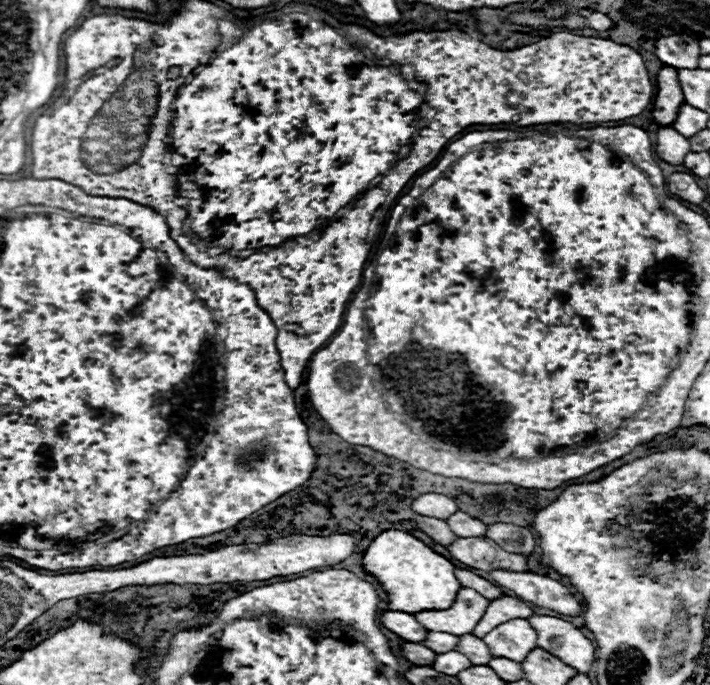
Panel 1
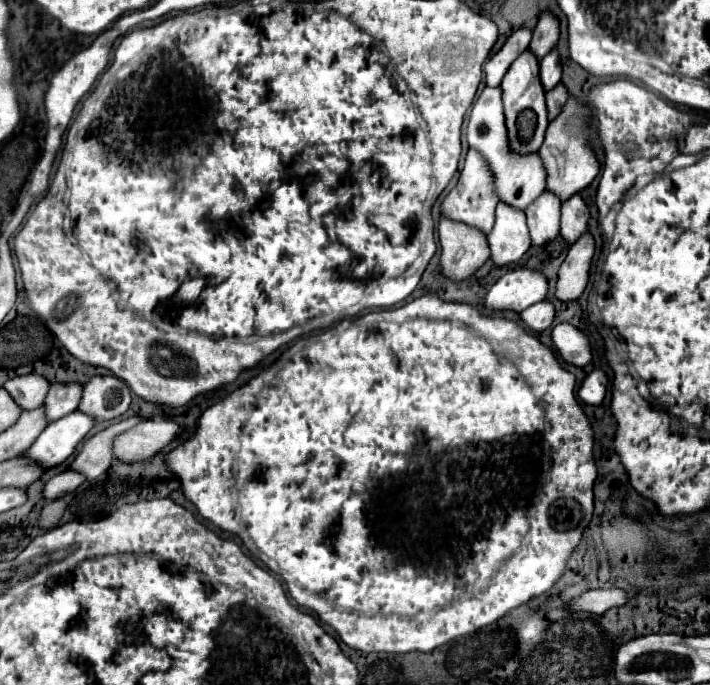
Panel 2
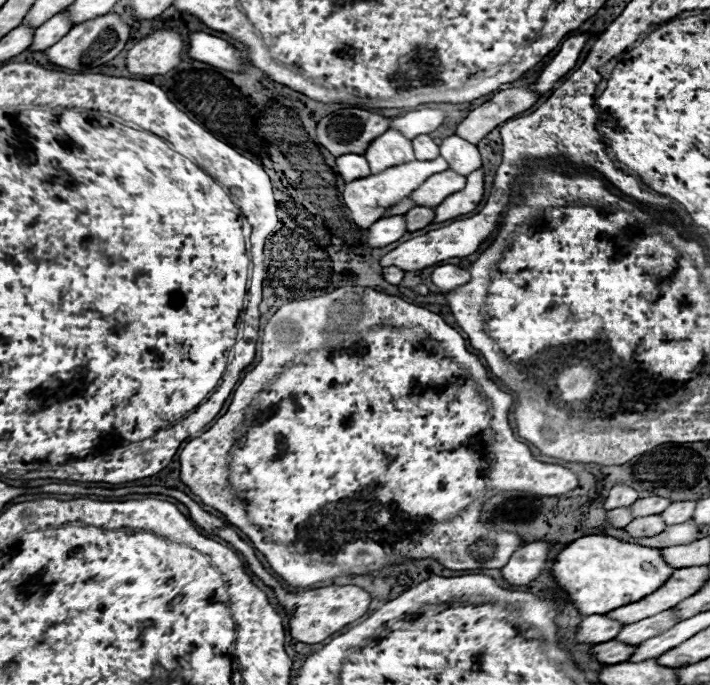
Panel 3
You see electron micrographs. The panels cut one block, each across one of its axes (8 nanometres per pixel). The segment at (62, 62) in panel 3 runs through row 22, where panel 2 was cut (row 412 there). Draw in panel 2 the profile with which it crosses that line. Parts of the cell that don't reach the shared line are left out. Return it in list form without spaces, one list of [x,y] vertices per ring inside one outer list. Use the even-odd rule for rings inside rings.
[[[96,376],[82,386],[78,410],[96,422],[120,418],[130,408],[132,396],[128,386],[114,376]]]

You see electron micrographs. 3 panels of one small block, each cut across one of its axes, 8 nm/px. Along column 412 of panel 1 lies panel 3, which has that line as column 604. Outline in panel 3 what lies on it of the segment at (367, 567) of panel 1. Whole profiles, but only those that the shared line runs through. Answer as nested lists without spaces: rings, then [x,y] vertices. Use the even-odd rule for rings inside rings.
[[[582,536],[570,542],[554,560],[550,576],[556,586],[566,592],[582,616],[606,614],[624,606],[628,602],[638,602],[640,598],[658,590],[674,568],[662,560],[662,550],[646,548],[632,542],[622,542],[610,536]]]

